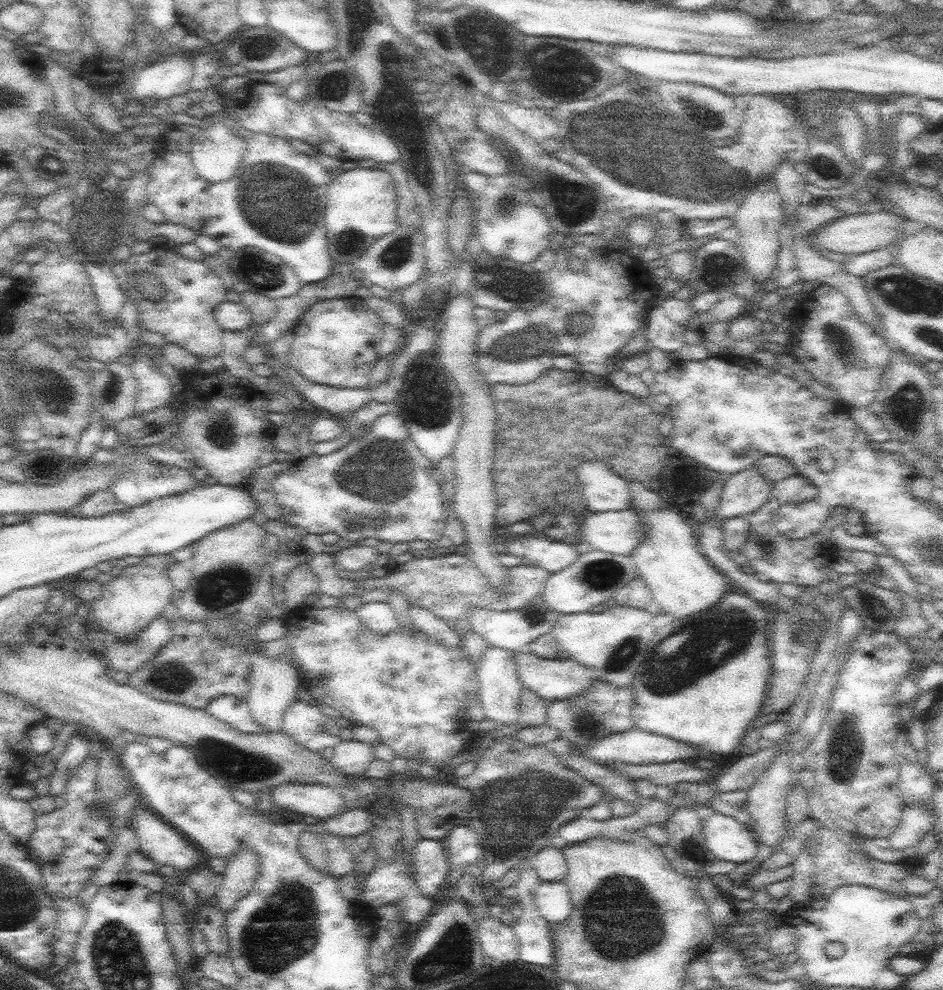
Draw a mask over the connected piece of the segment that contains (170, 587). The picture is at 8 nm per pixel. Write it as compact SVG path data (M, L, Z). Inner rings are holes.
M158 554L144 558L140 564L128 566L107 584L100 598L91 604L91 625L97 626L100 630L107 630L119 640L134 638L171 604L171 596L176 588L167 575L167 568L174 563L174 557L170 554Z

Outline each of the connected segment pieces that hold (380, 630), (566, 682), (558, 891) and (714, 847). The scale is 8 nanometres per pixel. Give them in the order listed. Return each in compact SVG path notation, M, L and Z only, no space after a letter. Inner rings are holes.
M388 599L384 602L364 603L357 613L373 633L385 635L398 629L397 616Z
M529 648L515 652L516 668L522 685L540 695L549 703L570 697L588 694L594 680L589 677L589 670L573 658L547 659L540 658Z
M564 881L540 882L534 893L534 902L539 914L551 925L566 922L573 912L571 895Z
M715 811L704 813L703 833L716 859L746 867L759 851L760 842L753 829L733 816Z

